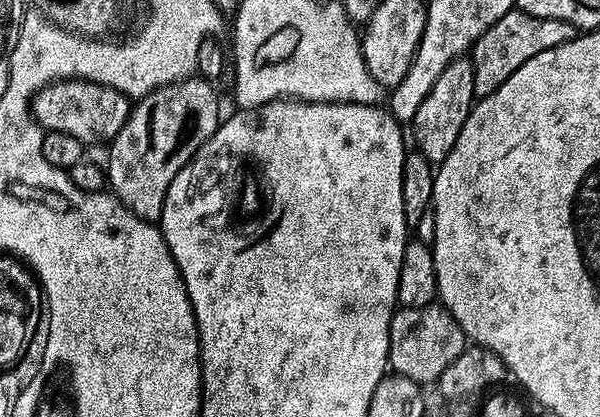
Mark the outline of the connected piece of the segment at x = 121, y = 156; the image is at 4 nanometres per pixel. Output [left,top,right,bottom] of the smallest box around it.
[105,76,221,224]

